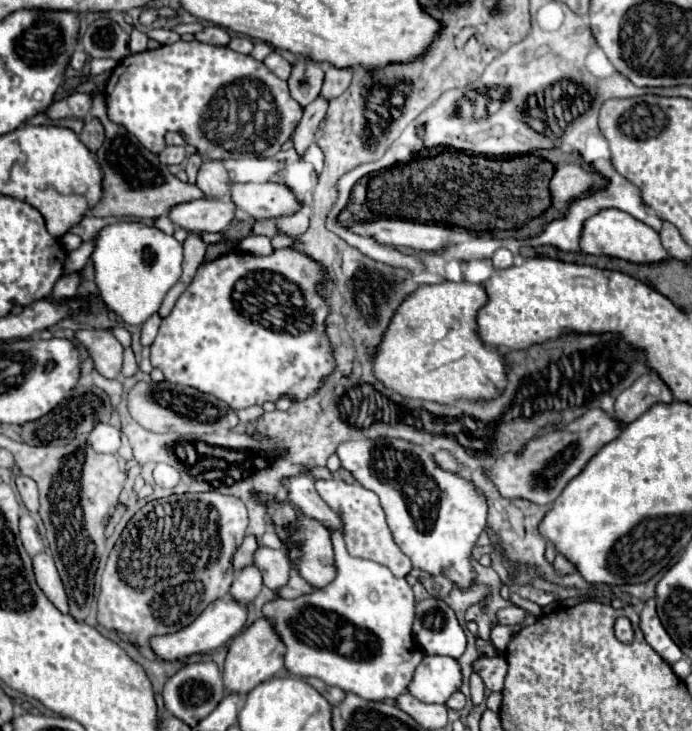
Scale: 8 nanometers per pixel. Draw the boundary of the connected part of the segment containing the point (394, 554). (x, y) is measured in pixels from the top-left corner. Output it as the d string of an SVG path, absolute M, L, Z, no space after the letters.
M341 478L315 480L315 490L333 510L337 510L341 514L341 518L345 522L345 530L343 530L345 536L343 538L345 538L345 544L347 544L347 550L349 550L351 556L379 562L379 564L387 566L395 576L407 576L411 572L411 560L393 542L393 536L391 536L389 526L387 526L385 512L381 508L379 496L375 492L371 492L363 486L345 484Z

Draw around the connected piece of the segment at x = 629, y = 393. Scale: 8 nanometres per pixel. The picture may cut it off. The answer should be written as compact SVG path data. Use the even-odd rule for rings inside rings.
M651 370L635 380L631 388L621 392L615 400L615 412L617 420L625 426L633 420L637 420L645 410L649 410L655 402L673 402L671 390L663 384L663 380Z

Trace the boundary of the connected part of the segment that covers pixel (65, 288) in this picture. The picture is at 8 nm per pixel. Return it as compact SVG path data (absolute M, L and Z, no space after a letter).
M73 272L73 274L61 276L61 280L57 280L57 284L55 284L53 294L49 296L49 300L65 300L65 298L75 296L81 280L83 280L81 272Z

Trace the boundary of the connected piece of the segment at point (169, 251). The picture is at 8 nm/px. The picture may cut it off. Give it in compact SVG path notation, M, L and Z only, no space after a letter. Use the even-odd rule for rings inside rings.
M117 222L103 228L95 238L91 260L95 264L95 282L105 306L119 314L127 324L143 324L159 310L167 290L179 280L183 246L155 226Z

